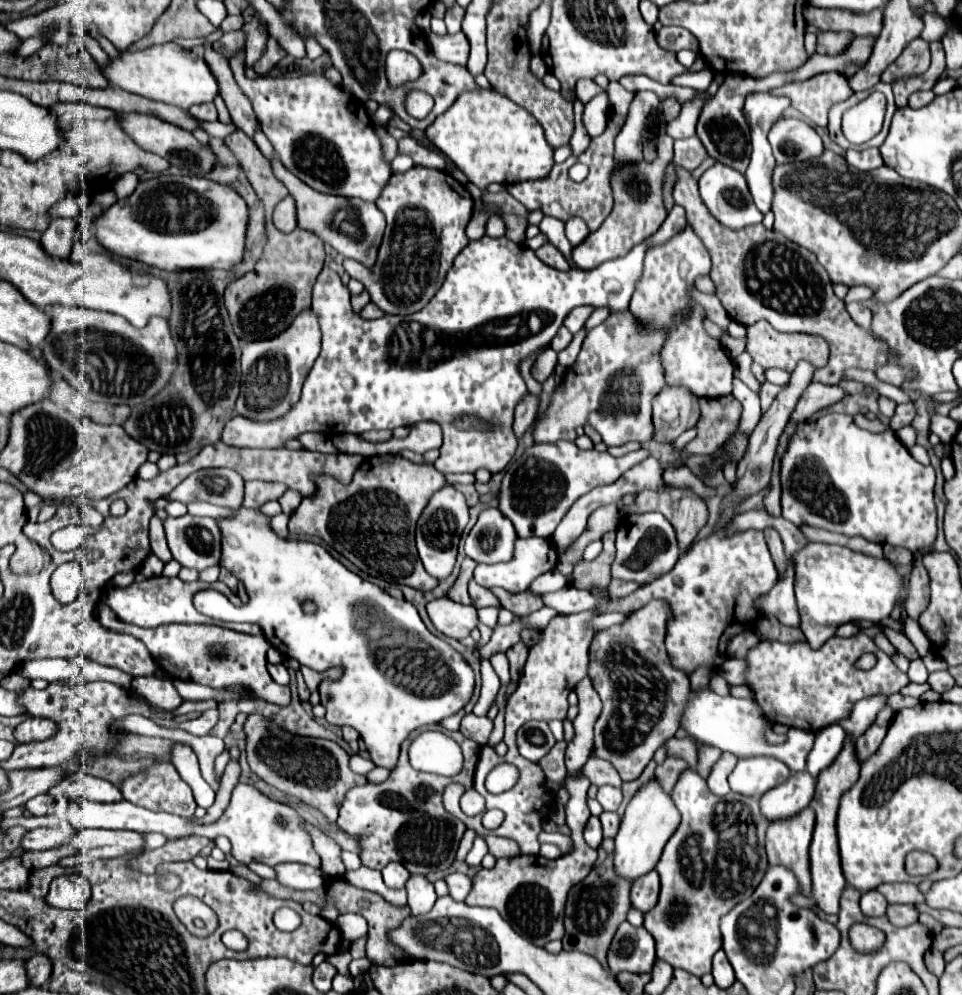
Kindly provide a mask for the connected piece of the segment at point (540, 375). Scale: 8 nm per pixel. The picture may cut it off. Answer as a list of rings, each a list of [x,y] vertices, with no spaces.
[[[546,348],[534,362],[532,366],[532,376],[538,380],[538,382],[546,382],[546,378],[554,372],[558,364],[558,354],[552,350],[552,348]]]

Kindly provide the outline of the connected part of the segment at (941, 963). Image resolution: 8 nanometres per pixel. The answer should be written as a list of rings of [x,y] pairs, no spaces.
[[[934,948],[928,950],[924,955],[924,962],[926,962],[926,968],[932,970],[938,978],[943,974],[946,963],[943,954],[938,950]]]

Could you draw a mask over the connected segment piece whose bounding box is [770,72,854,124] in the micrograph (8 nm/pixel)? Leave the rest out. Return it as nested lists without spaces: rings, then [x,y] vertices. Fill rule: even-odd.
[[[822,72],[806,82],[792,82],[772,88],[770,94],[788,96],[790,106],[800,110],[810,122],[826,124],[830,108],[838,102],[844,102],[854,92],[848,86],[848,78],[840,72]]]

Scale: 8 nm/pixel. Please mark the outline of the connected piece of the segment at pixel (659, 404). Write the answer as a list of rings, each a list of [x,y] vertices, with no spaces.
[[[664,388],[654,398],[652,440],[660,444],[674,444],[674,440],[698,422],[698,398],[694,398],[686,388]]]

